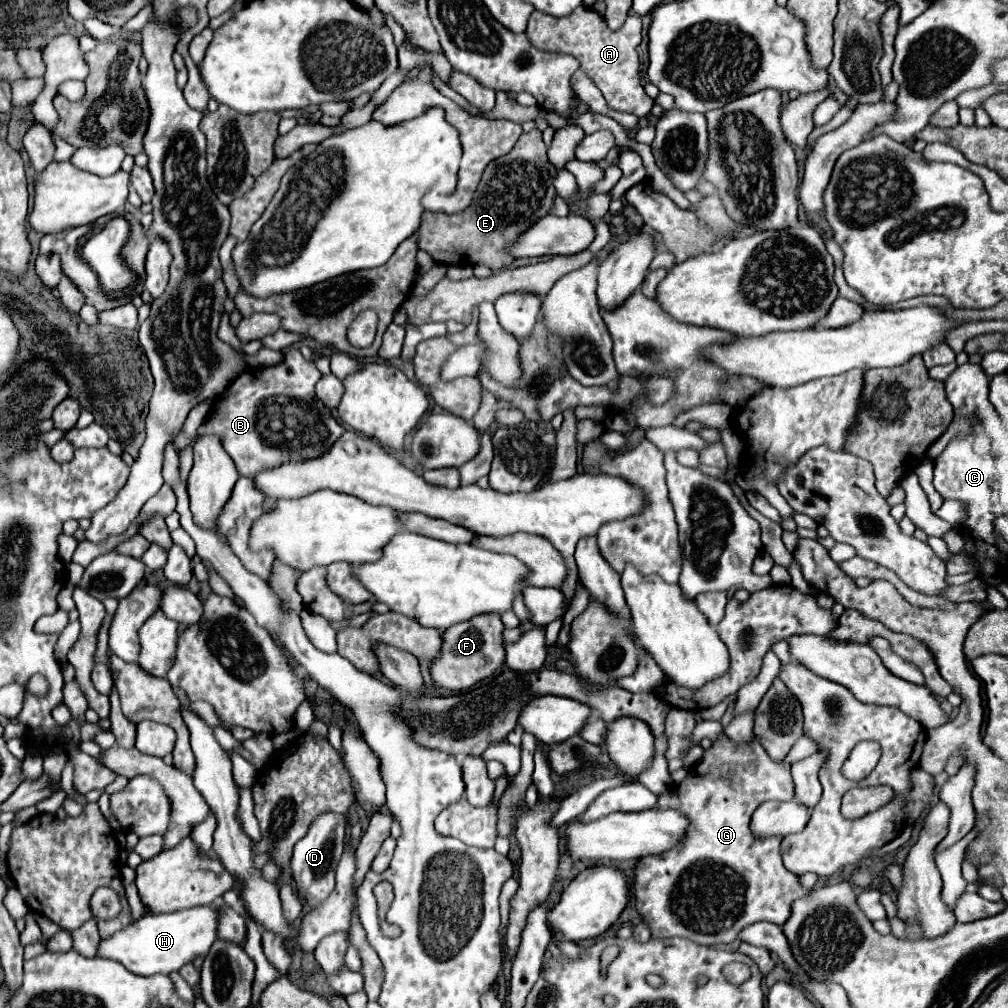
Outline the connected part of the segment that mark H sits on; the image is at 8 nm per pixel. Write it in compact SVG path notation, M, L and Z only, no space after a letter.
M220 903L198 905L174 913L144 915L124 931L118 931L110 939L100 941L100 957L120 961L128 971L136 975L170 975L172 971L178 971L182 965L192 963L198 955L208 953L212 943L218 939L218 909Z

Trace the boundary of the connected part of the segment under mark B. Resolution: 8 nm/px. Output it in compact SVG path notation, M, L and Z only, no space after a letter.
M290 349L280 365L240 373L222 393L222 405L218 397L214 411L200 425L198 435L216 433L244 477L254 477L262 469L286 461L320 457L344 433L344 427L332 417L330 409L314 395L314 385L320 377L322 373L312 361L306 361L298 349Z

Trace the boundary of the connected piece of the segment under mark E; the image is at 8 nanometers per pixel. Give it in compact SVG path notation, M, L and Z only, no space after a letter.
M534 129L530 133L522 133L520 139L516 141L514 149L508 155L498 157L496 161L492 161L486 167L482 181L478 185L478 191L474 195L474 201L466 211L454 213L454 215L424 213L424 217L420 221L420 229L414 233L418 237L418 249L428 251L434 257L434 261L446 263L446 265L486 265L492 271L508 267L514 259L504 251L502 237L504 237L504 241L514 241L534 221L538 221L540 217L550 213L552 199L556 195L554 185L552 185L554 177L556 177L556 167L546 157L546 145L542 141L542 131Z

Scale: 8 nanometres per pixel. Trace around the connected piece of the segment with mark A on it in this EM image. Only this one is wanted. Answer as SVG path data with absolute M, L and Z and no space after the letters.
M576 7L576 11L568 17L550 17L548 13L534 11L528 21L528 37L542 51L570 53L580 61L580 67L594 81L594 85L602 91L608 105L616 111L634 113L636 117L644 117L650 113L654 101L644 93L640 83L640 61L636 47L642 41L642 23L640 17L628 15L624 27L620 31L610 31L602 15L598 15L592 7Z

